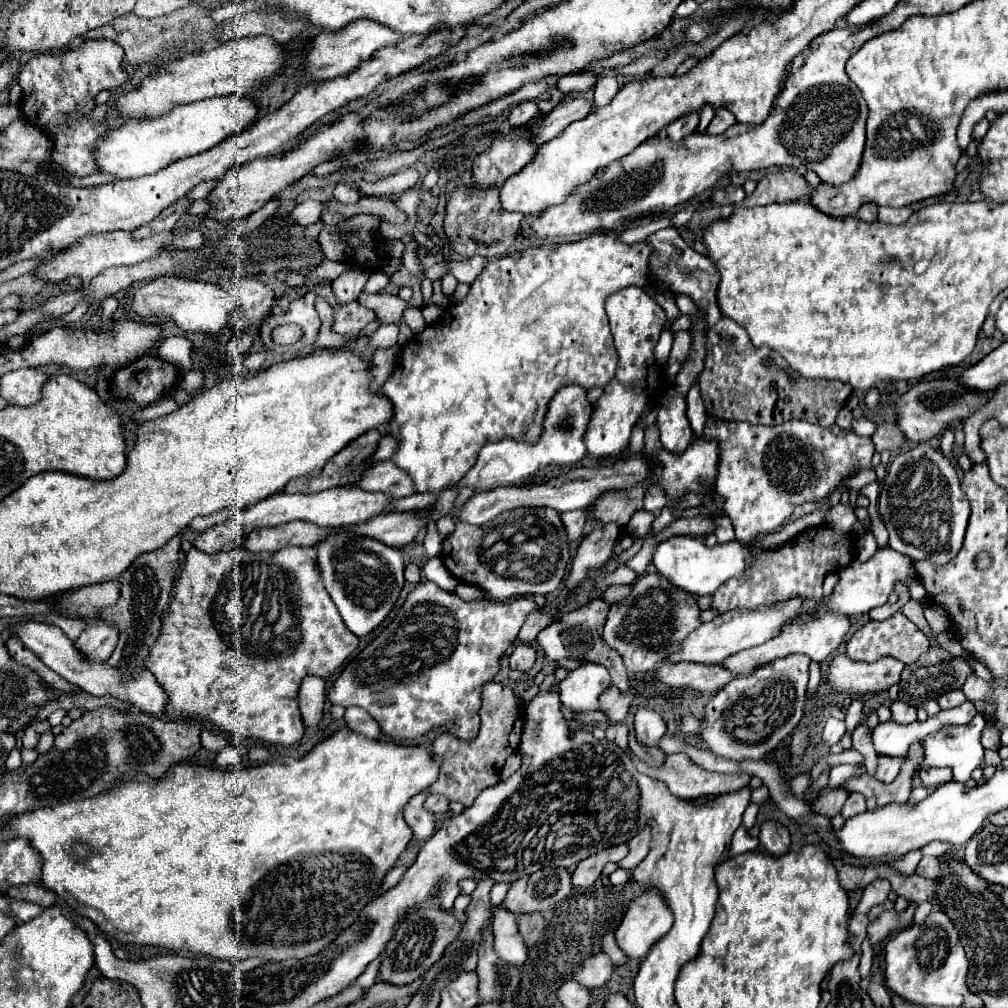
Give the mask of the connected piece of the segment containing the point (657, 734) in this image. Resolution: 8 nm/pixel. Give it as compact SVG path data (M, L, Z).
M638 709L634 719L636 729L636 741L644 747L658 747L658 741L666 733L666 723L660 717L660 713L652 709Z

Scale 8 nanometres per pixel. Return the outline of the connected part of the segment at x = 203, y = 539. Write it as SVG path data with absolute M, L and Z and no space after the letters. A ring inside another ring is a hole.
M238 521L232 523L218 523L210 529L206 529L204 533L200 533L194 541L194 547L206 553L218 553L222 547L230 545L230 543L240 543L244 539L246 531L242 529L242 525Z

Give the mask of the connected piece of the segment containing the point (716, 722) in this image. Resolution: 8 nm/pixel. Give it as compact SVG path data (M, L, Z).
M792 655L756 667L748 675L736 675L704 707L704 721L698 739L718 757L730 761L762 759L798 725L806 705L810 659Z

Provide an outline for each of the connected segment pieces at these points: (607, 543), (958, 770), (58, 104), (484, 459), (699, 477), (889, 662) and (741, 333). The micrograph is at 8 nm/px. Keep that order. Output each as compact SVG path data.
M598 523L588 535L584 535L578 547L578 553L574 557L570 575L564 581L566 589L574 589L588 575L590 569L606 563L620 535L622 535L622 529L620 525L614 525L614 523L606 523L606 525Z
M976 713L976 717L966 725L942 727L942 729L926 735L922 739L922 753L924 755L922 755L922 761L916 767L914 775L918 775L922 769L928 769L928 767L950 767L952 773L954 773L954 781L968 783L972 779L972 771L982 765L984 747L980 743L980 735L982 735L984 727L986 727L986 721L984 721L982 713Z
M88 39L76 49L60 55L32 57L20 71L18 83L22 87L22 113L26 119L54 139L54 161L68 173L78 177L96 173L94 159L90 157L94 143L109 130L107 117L100 124L92 122L94 97L100 91L114 91L128 81L124 69L124 49L110 39Z
M562 385L558 393L554 393L554 401L550 401L550 409L546 409L546 421L542 423L542 437L536 445L528 441L514 441L506 437L504 441L486 443L474 467L462 477L460 487L474 487L478 491L488 491L500 485L518 485L534 475L534 471L544 469L566 469L576 465L586 457L586 447L582 443L582 435L586 431L590 419L590 403L586 399L586 389L580 385Z
M694 439L682 455L674 455L662 449L658 453L658 461L664 465L660 487L664 487L670 497L676 499L686 491L706 493L710 491L710 485L716 477L716 441Z
M836 655L828 667L826 683L832 691L848 693L850 697L870 697L880 695L882 691L896 685L900 681L902 669L904 663L892 657L882 657L880 661L868 665Z
M722 317L706 333L706 359L700 373L700 395L710 413L724 421L746 421L752 425L778 425L788 419L804 419L814 425L834 425L838 411L846 405L852 387L840 381L806 379L792 371L774 351L756 349L746 331Z

